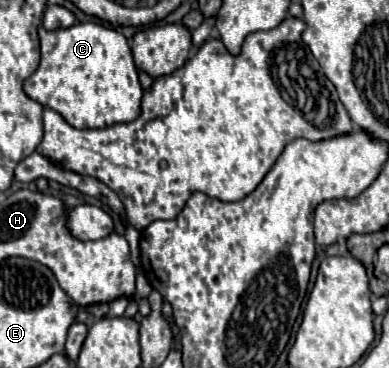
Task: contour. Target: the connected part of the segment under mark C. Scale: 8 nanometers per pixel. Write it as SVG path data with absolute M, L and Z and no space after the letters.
M86 22L56 32L48 32L40 26L38 35L42 42L42 60L38 70L24 82L24 92L32 100L40 102L44 108L56 110L74 128L108 128L118 122L132 122L140 116L140 96L144 96L144 90L138 80L132 50L122 34L102 24Z

